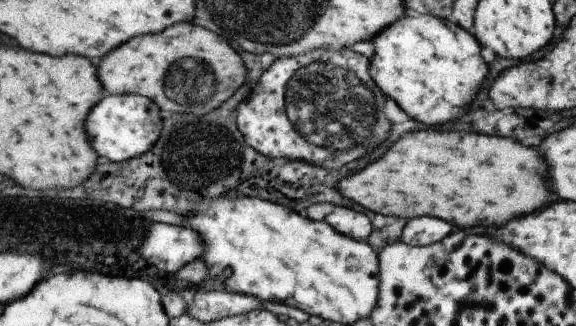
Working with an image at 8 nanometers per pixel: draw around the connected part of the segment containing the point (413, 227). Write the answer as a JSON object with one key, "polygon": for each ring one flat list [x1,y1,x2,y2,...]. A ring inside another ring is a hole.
{"polygon":[[420,216,420,218,410,218,404,224,400,241,408,246,423,247,440,242,442,238,446,238,448,232,450,226,444,220]]}

